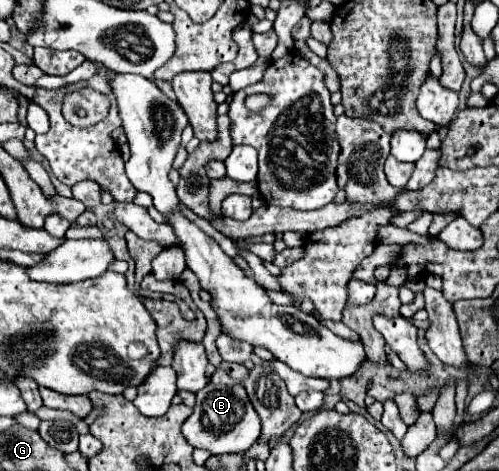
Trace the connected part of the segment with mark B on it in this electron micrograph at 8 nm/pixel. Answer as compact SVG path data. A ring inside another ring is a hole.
M207 383L197 393L197 403L193 415L183 423L183 435L193 447L201 447L211 451L213 455L225 453L245 453L261 433L261 419L241 383L235 385L215 385Z

